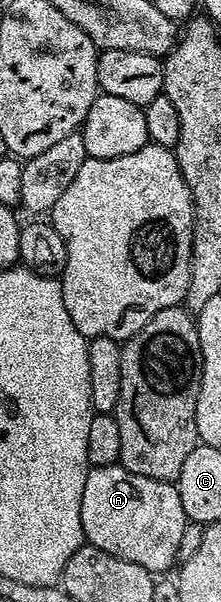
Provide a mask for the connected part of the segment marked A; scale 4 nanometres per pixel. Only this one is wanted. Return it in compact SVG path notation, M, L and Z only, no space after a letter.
M119 463L91 468L88 479L84 479L84 496L80 498L80 523L85 544L100 547L100 551L108 551L108 555L128 559L128 563L140 563L140 567L152 574L166 575L178 561L180 538L184 535L187 520L177 484L136 475Z

